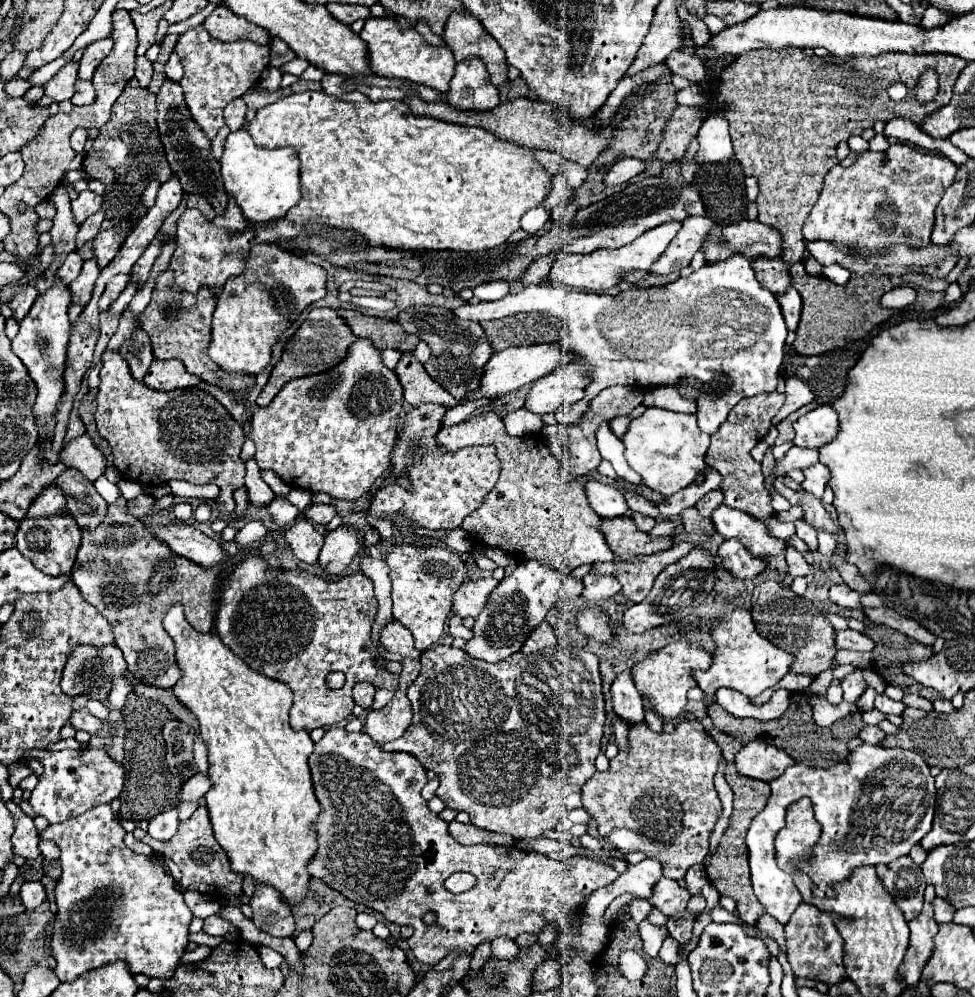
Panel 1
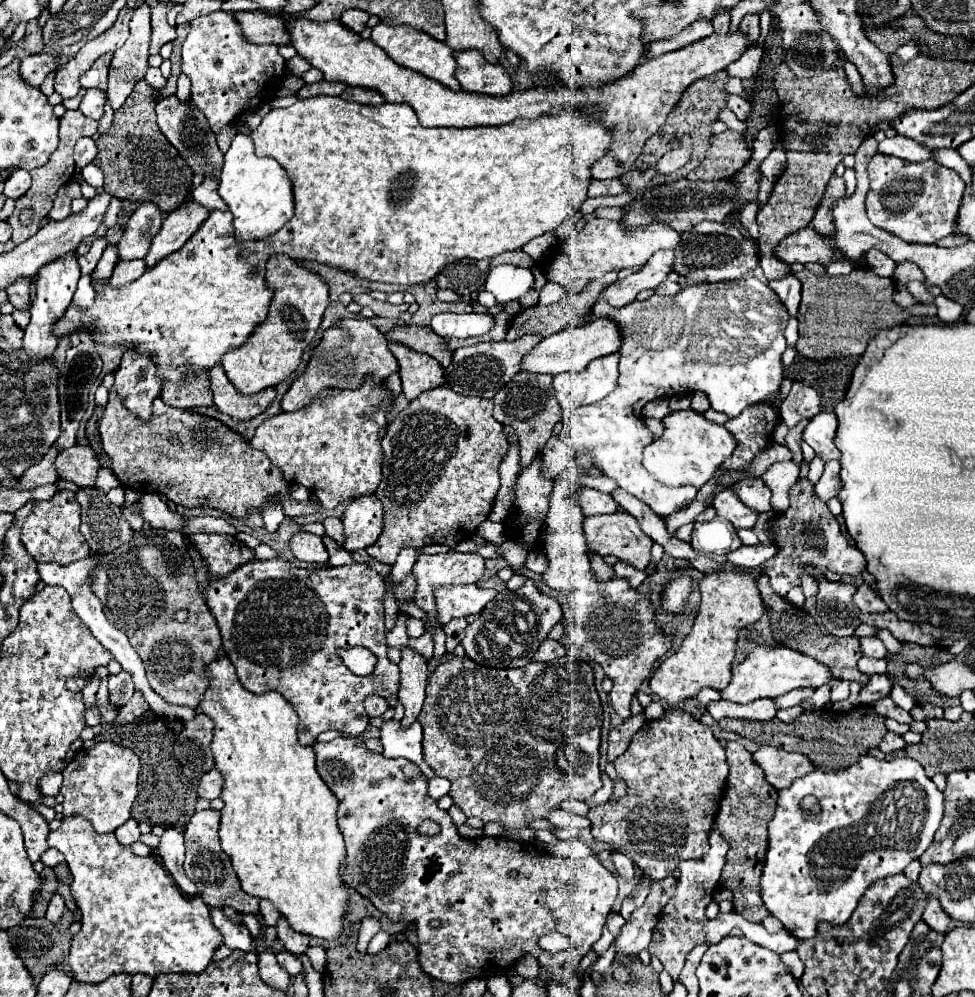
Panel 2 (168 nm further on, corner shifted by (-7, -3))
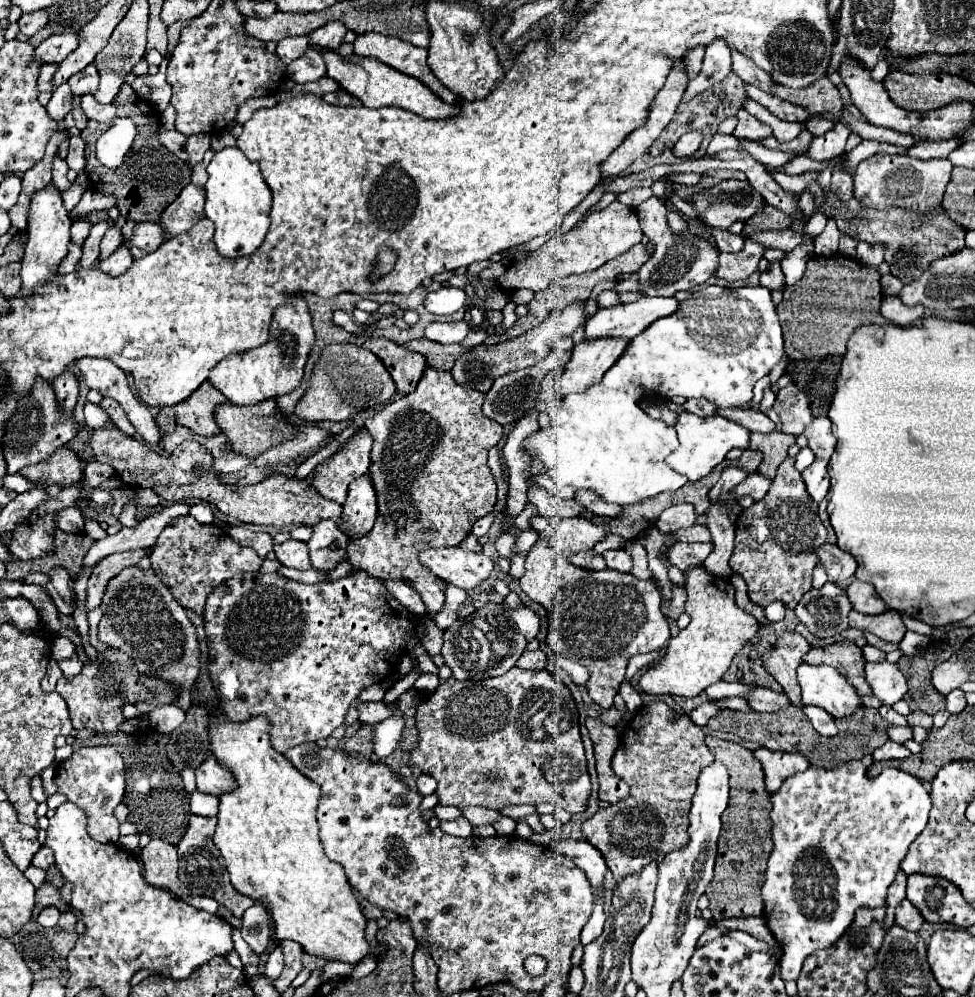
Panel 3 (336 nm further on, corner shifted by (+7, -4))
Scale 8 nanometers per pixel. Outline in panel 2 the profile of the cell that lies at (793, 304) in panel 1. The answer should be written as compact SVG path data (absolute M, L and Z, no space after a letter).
M788 274L782 280L772 280L768 284L784 302L784 306L788 308L788 312L794 316L798 312L798 304L800 304L800 280L796 280L794 274Z

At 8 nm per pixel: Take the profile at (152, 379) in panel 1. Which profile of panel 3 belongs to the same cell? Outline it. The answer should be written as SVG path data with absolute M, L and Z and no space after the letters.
M204 381L196 393L174 405L176 423L198 435L216 435L220 433L220 427L214 423L214 407L220 403L226 403L226 397L210 381Z

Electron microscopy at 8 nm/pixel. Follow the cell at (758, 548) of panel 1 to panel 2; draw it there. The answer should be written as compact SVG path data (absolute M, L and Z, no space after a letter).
M724 488L716 494L714 498L714 508L718 512L718 516L730 520L736 529L751 529L758 518L758 513L750 510L738 496L734 490Z

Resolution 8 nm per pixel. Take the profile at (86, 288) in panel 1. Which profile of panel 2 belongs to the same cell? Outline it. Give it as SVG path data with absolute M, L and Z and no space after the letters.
M108 244L108 248L104 250L104 254L102 254L102 258L100 258L100 262L98 262L98 266L96 266L94 274L92 274L92 278L94 280L110 278L116 262L118 262L118 248L116 248L116 244Z

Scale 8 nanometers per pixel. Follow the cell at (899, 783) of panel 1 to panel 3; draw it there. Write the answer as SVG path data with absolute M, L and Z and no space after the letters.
M850 761L838 769L808 767L806 771L788 777L782 787L770 795L770 803L774 849L762 885L764 919L784 953L780 961L782 979L796 981L804 959L816 949L834 945L852 923L858 907L878 907L886 901L886 889L894 881L900 861L928 823L932 799L922 783L910 773L886 767L880 775L868 777L866 767L860 761Z

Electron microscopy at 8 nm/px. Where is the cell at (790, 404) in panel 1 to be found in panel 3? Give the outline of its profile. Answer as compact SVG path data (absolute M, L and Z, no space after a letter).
M794 383L778 391L774 411L782 421L782 427L780 427L782 433L800 435L806 429L806 425L812 421L808 399Z

